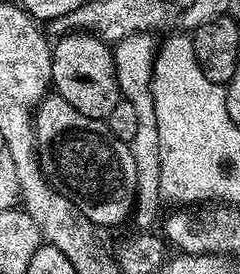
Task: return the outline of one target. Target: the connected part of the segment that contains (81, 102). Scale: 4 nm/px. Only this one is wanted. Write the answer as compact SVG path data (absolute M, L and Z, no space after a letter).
M67 33L55 41L51 56L51 83L55 93L64 98L69 105L75 106L86 118L104 122L122 98L111 47L101 37L90 33Z

